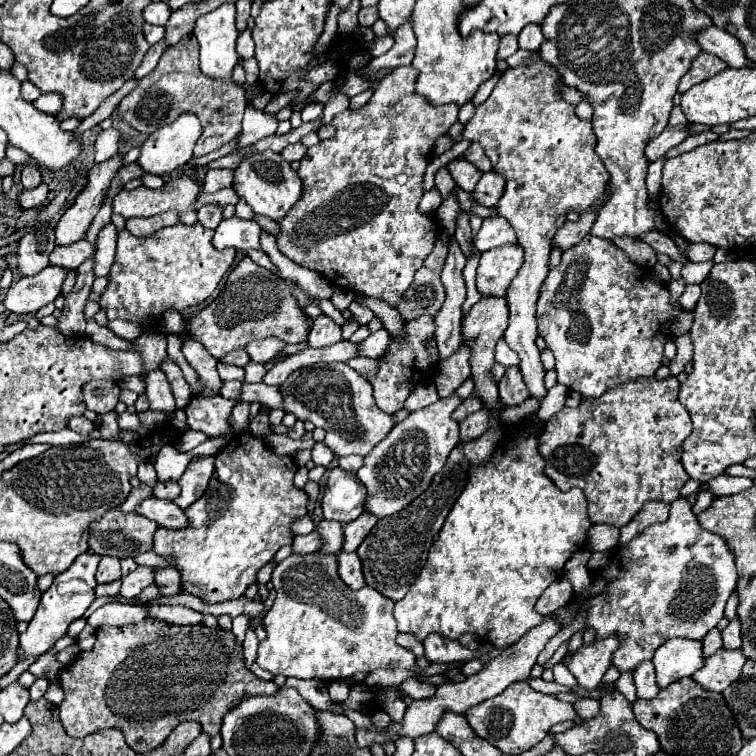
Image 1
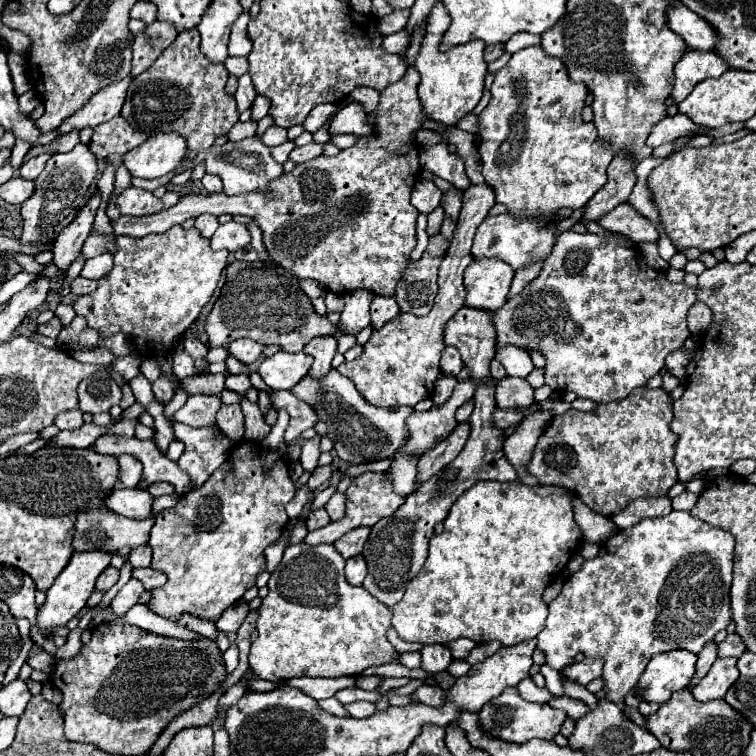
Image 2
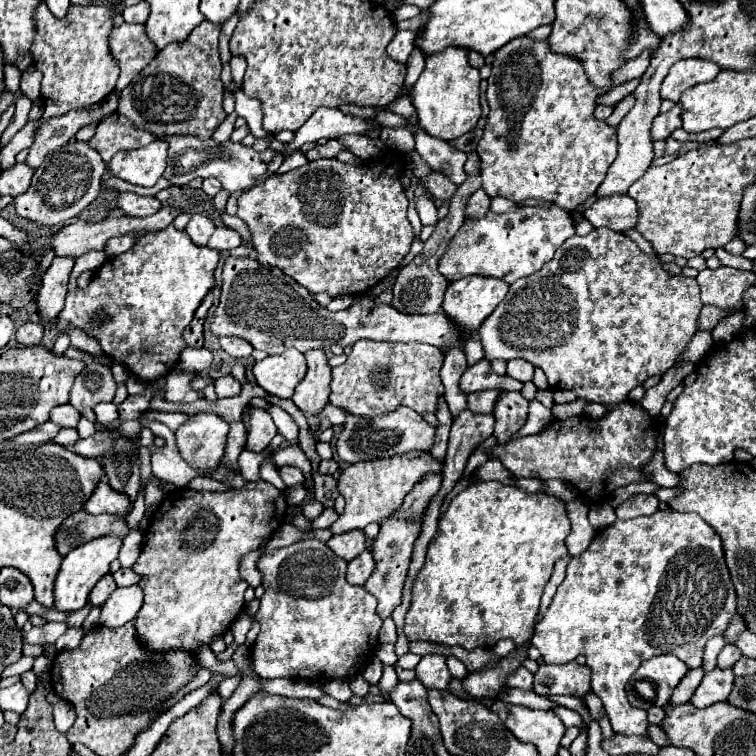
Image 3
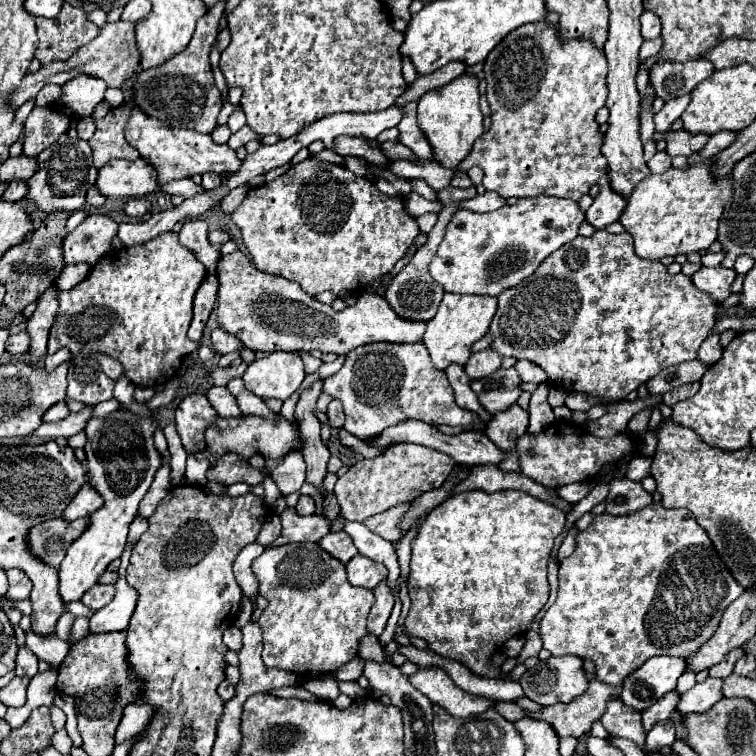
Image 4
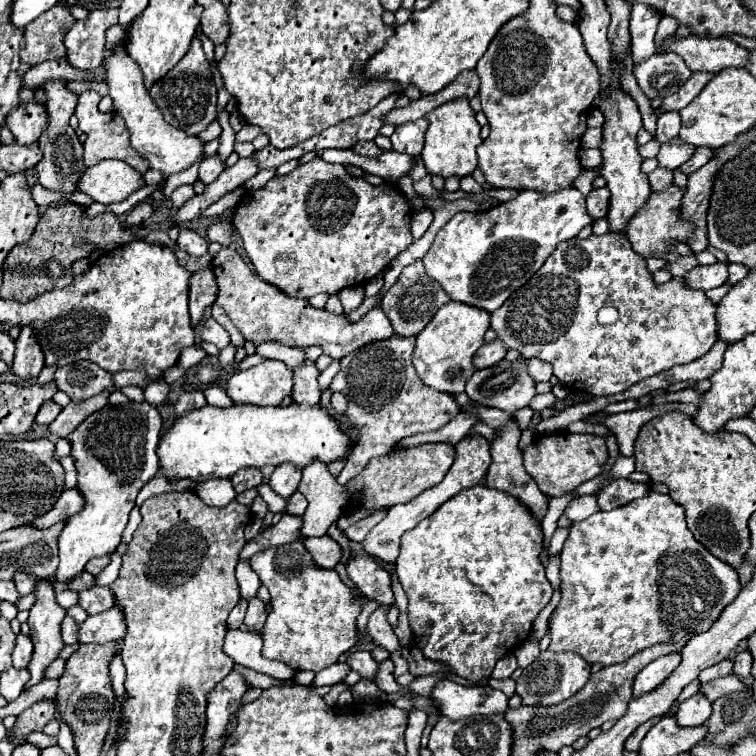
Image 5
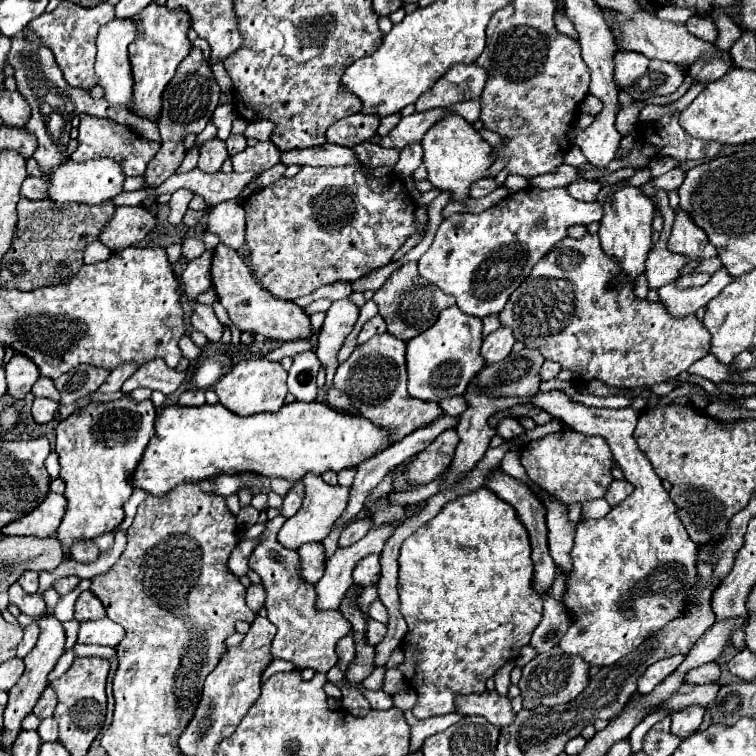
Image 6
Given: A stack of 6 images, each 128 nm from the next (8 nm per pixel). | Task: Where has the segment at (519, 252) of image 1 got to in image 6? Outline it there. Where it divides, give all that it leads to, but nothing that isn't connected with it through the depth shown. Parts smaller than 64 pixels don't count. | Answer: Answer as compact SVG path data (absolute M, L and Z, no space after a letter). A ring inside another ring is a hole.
M452 306L440 312L436 324L420 336L406 342L406 370L408 370L408 394L416 400L440 402L448 396L462 396L468 382L484 368L480 356L482 346L482 320L460 312Z

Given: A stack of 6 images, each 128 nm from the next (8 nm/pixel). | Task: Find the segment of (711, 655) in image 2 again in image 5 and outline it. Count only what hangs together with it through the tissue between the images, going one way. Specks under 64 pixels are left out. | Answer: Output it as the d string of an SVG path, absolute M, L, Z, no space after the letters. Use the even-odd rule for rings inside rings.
M654 718L654 720L648 720L648 722L644 722L640 728L636 728L630 736L628 736L628 740L624 742L624 750L638 750L638 746L640 746L640 742L642 742L642 738L646 736L646 732L652 728L652 724L656 724L660 718Z

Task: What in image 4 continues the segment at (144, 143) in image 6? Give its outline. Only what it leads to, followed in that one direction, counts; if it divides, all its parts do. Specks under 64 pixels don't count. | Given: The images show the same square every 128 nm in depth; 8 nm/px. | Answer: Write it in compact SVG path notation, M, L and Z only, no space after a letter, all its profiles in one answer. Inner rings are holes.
M78 76L64 84L62 88L64 96L56 102L58 110L66 116L88 118L92 116L96 104L104 100L104 92L108 86L104 84L104 80L92 76ZM120 106L120 108L110 110L104 118L94 120L96 132L94 132L94 136L88 142L92 146L96 168L100 168L102 164L106 164L112 158L136 160L140 156L136 152L136 148L132 148L124 140L124 126L126 126L128 114L130 112L124 106Z

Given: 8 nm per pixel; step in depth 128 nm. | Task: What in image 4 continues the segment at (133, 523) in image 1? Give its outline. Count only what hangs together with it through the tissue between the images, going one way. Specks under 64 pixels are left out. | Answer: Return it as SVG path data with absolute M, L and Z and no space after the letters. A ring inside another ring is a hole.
M54 518L42 524L32 526L32 532L28 532L28 550L38 558L44 560L44 564L58 568L62 562L66 548L72 540L76 540L88 524L88 518L80 518L74 522L64 522L62 518Z

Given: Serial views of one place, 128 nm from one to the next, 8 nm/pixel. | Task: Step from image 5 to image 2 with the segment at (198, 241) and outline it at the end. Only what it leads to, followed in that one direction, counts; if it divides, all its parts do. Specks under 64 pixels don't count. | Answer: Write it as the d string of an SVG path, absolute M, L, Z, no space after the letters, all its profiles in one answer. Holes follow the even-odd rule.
M200 214L198 218L196 218L196 230L200 232L200 236L204 236L204 238L210 238L214 232L216 232L216 228L218 228L218 218L216 216L212 216L212 214Z

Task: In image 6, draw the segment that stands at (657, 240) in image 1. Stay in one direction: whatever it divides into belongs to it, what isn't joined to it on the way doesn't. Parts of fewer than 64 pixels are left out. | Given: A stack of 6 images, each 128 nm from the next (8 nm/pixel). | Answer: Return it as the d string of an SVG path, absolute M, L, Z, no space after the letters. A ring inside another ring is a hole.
M573 145L570 146L564 155L564 162L568 165L578 167L586 164L588 160L586 160L586 157L582 154L580 148L578 148L576 145ZM574 180L568 186L568 192L572 198L582 200L582 202L594 202L596 194L600 192L600 182L588 182L588 180Z

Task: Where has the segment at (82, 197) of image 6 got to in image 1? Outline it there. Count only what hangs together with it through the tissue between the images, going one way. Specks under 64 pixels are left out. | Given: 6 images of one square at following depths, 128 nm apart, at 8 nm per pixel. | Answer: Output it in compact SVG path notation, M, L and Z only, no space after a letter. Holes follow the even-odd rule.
M186 112L168 126L158 128L140 144L138 164L146 174L164 176L192 158L192 148L202 134L200 120Z

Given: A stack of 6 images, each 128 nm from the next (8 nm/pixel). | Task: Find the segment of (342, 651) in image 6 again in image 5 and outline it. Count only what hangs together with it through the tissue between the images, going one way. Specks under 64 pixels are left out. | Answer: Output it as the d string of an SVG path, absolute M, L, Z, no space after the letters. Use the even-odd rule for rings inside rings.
M350 650L348 652L348 658L346 658L348 666L358 672L362 678L368 678L368 680L374 680L374 674L378 670L378 662L372 660L370 652L368 650Z

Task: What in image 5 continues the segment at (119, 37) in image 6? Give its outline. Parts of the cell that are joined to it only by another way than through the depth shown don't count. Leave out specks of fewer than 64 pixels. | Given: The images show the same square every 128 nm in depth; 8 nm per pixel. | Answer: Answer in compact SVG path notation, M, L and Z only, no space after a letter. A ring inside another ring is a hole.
M120 40L114 52L104 60L104 68L106 68L106 84L110 90L108 96L114 102L114 112L124 118L130 130L132 146L136 148L136 152L140 152L150 162L150 168L160 170L162 174L176 174L176 172L190 168L194 162L202 158L204 142L196 136L188 136L186 132L170 126L164 120L160 108L156 108L154 100L144 88L144 78L142 78L138 64L128 56L124 48L124 40Z

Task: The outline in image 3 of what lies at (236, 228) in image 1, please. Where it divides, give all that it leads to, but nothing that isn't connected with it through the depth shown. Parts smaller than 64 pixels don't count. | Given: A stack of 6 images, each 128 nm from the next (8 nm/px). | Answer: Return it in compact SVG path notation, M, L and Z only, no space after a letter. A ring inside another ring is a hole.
M222 226L222 228L216 228L214 234L210 236L208 248L214 248L218 252L226 252L226 250L232 250L232 248L236 248L240 244L242 244L240 234L236 230L232 230L232 228Z

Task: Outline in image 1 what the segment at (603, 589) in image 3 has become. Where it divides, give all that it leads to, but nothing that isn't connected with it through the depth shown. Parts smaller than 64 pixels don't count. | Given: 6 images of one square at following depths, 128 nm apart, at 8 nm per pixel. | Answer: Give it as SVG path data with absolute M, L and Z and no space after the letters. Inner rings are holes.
M686 498L672 502L670 518L666 522L644 528L644 532L632 538L626 546L614 550L612 556L614 558L610 558L606 568L590 572L592 582L572 598L572 604L566 604L566 610L570 610L574 618L584 616L586 630L594 630L596 638L606 638L612 634L620 638L620 646L612 654L612 664L620 672L634 672L640 662L650 660L656 648L670 638L702 640L724 616L724 606L738 580L734 554L726 540L700 526ZM558 663L552 668L554 680L558 684L573 688L577 685L577 681L574 676L570 673L566 666L562 663Z

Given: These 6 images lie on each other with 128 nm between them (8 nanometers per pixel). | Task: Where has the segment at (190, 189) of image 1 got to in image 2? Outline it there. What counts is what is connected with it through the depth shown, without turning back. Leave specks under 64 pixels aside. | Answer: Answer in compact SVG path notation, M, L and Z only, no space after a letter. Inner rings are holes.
M130 186L120 194L118 208L122 214L128 214L128 216L146 216L146 214L156 214L160 210L172 208L178 200L180 196L176 192L166 192L166 196L156 198L152 192Z

